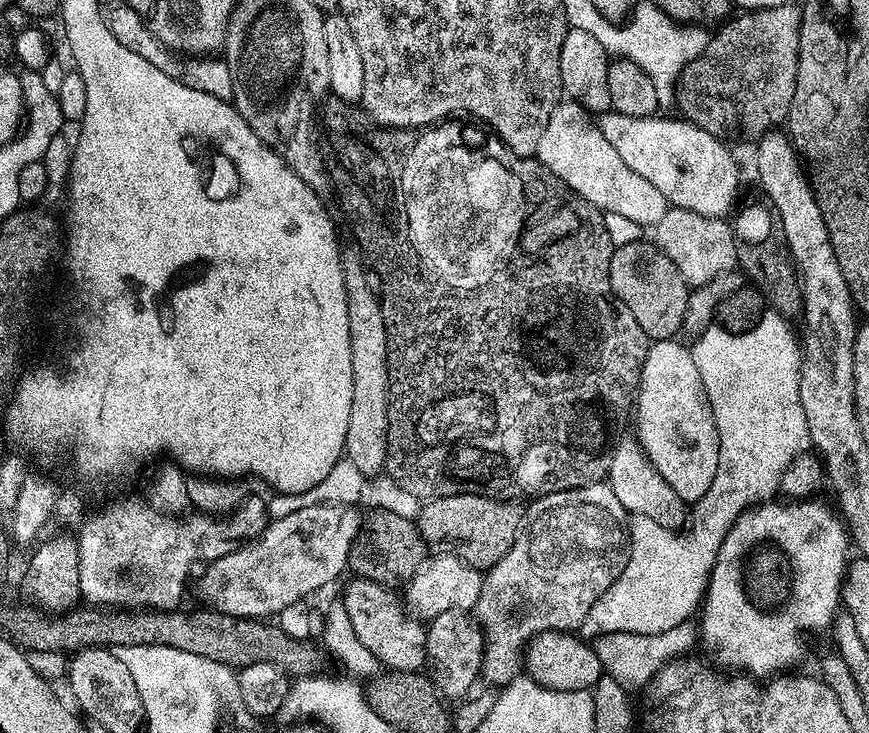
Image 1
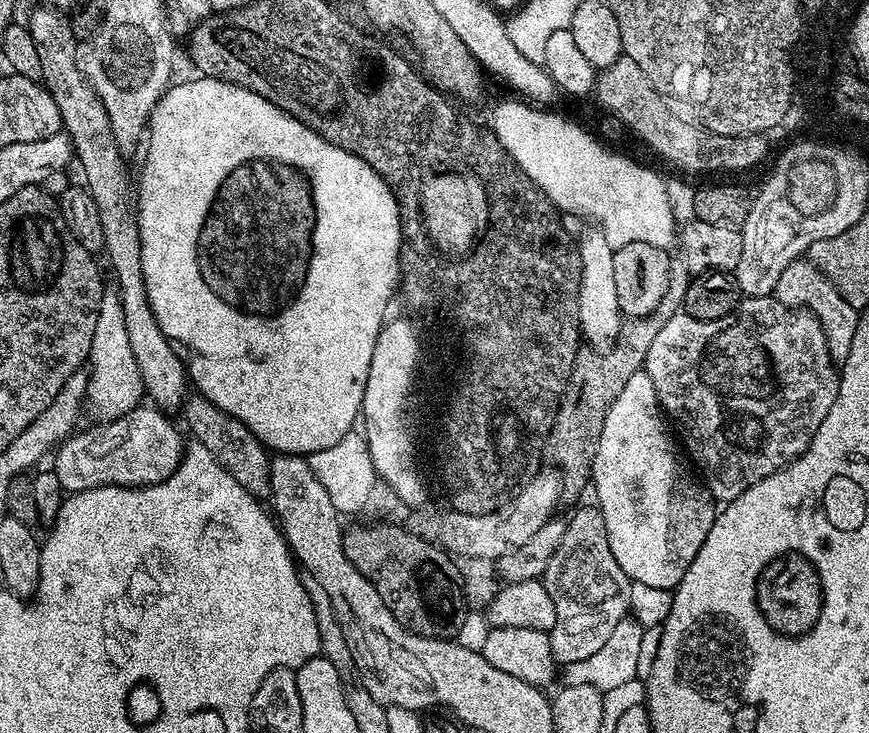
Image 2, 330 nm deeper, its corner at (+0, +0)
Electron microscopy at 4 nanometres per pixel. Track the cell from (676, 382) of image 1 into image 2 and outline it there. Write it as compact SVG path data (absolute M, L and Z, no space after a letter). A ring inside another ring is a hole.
M641 370L630 374L622 394L608 408L591 483L594 488L596 484L595 503L606 522L610 554L614 554L618 566L633 584L675 590L684 569L694 562L694 554L706 542L718 504L695 471L684 472L690 468L689 461L677 437L668 433L664 420L665 413L647 373Z

